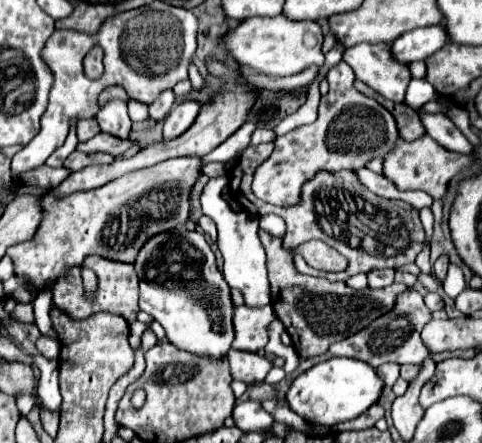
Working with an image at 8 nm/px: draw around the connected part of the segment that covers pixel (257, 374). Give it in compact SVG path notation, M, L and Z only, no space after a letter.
M231 349L229 351L229 369L231 369L233 379L253 385L257 381L263 381L265 375L273 369L273 365L269 359L261 357L259 353Z

